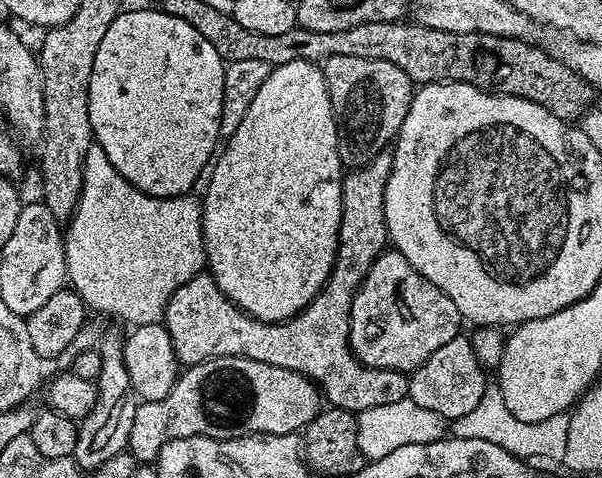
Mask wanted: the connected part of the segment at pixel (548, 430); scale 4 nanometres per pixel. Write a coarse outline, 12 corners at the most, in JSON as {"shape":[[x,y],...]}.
{"shape":[[497,385],[451,421],[455,438],[518,458],[561,461],[569,413],[537,422],[510,412]]}

